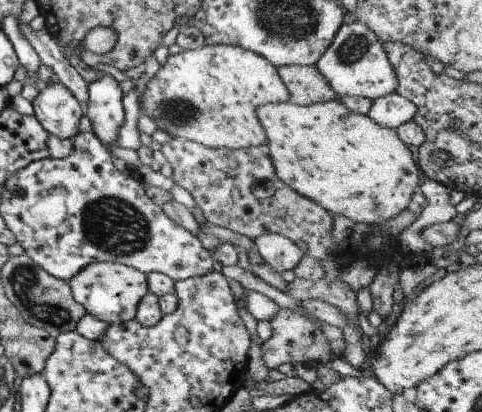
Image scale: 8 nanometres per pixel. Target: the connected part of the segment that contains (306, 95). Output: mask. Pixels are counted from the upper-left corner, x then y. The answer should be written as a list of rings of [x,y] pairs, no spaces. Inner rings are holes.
[[[288,65],[277,68],[284,86],[290,92],[290,101],[302,106],[328,102],[337,95],[315,65]]]

